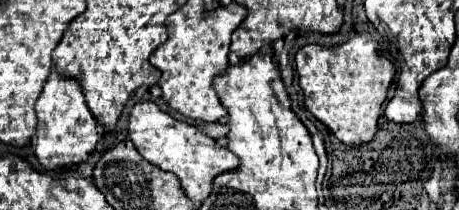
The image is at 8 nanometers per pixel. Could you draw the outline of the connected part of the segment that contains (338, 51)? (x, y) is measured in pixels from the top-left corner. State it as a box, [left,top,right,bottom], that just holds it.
[295,32,395,148]

